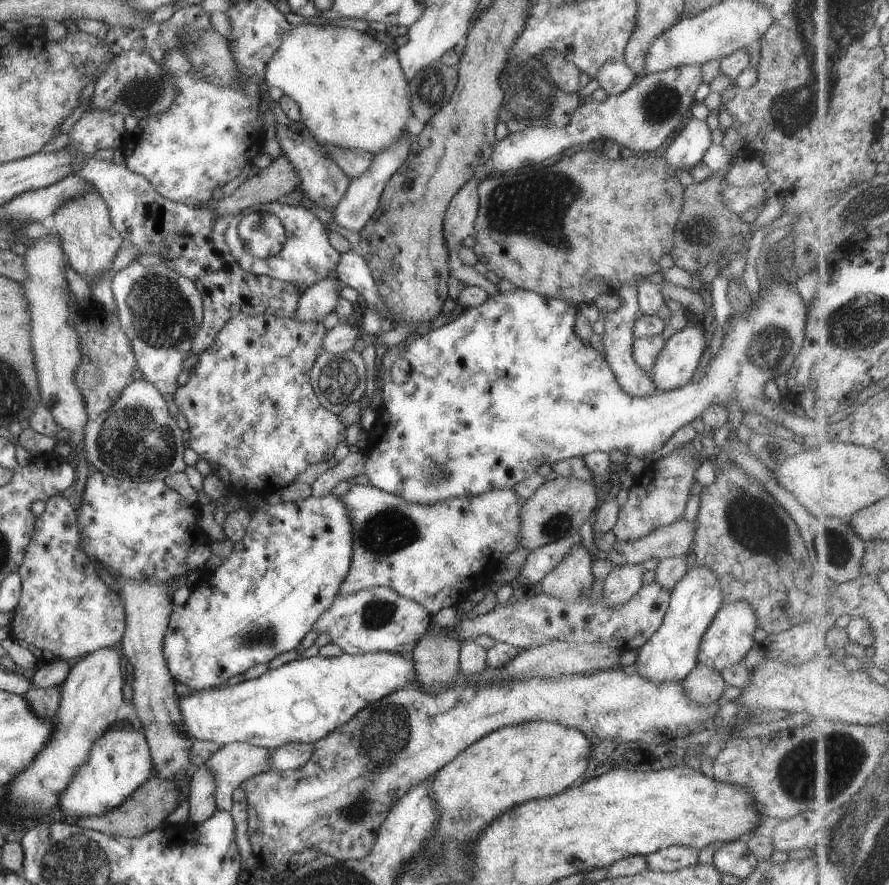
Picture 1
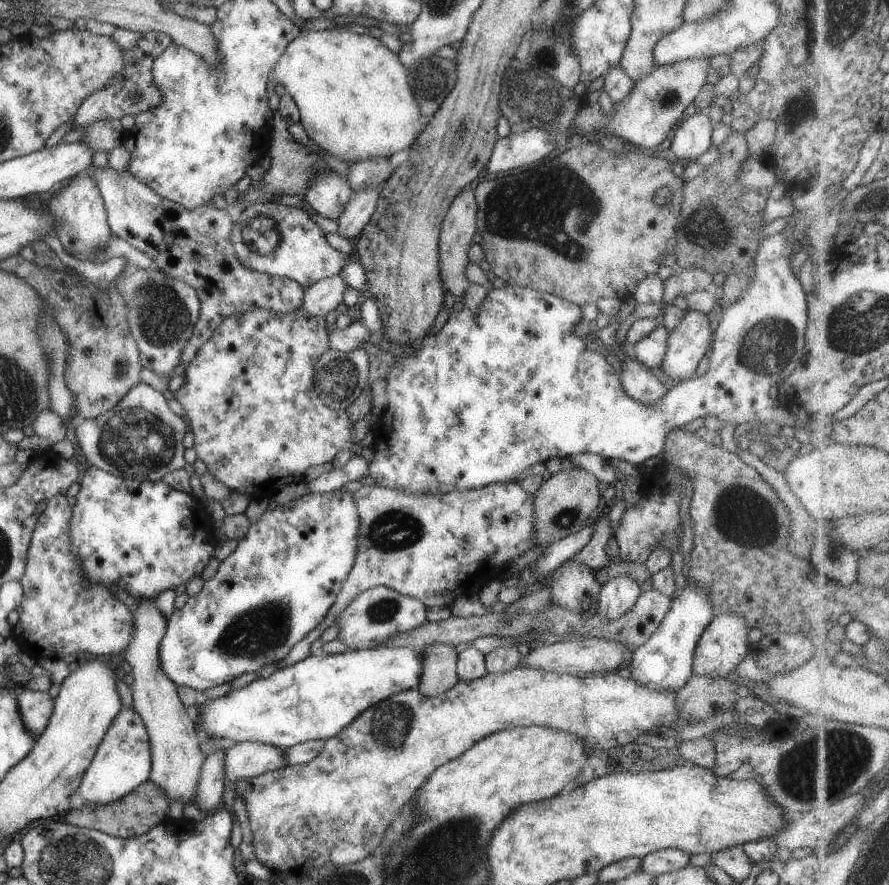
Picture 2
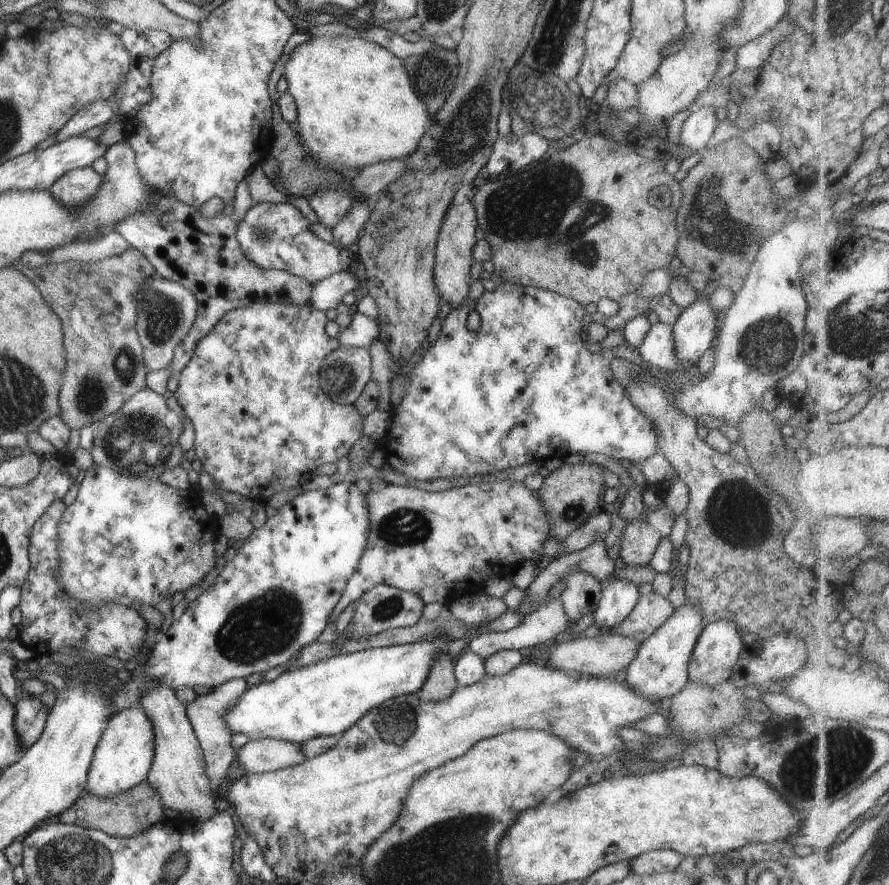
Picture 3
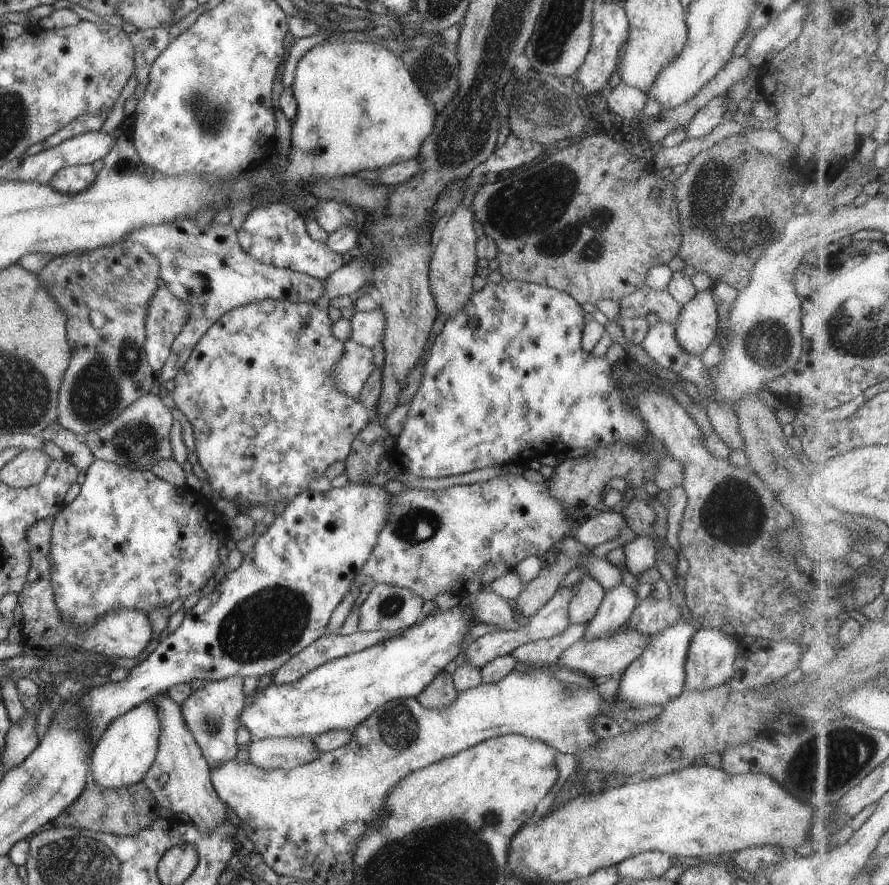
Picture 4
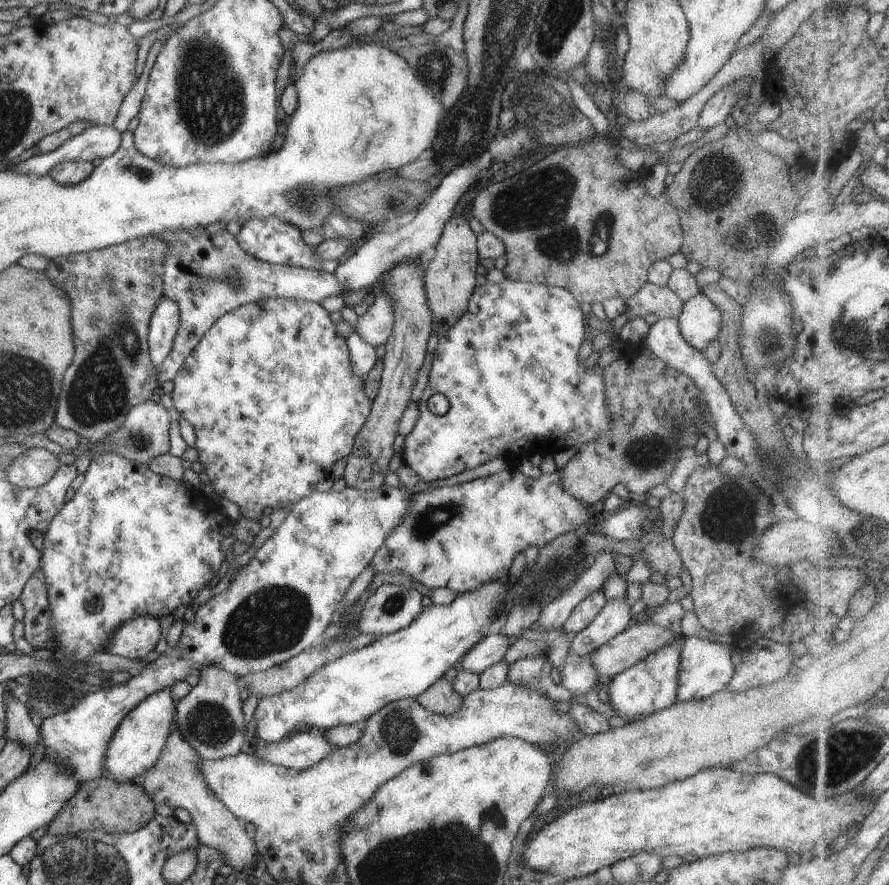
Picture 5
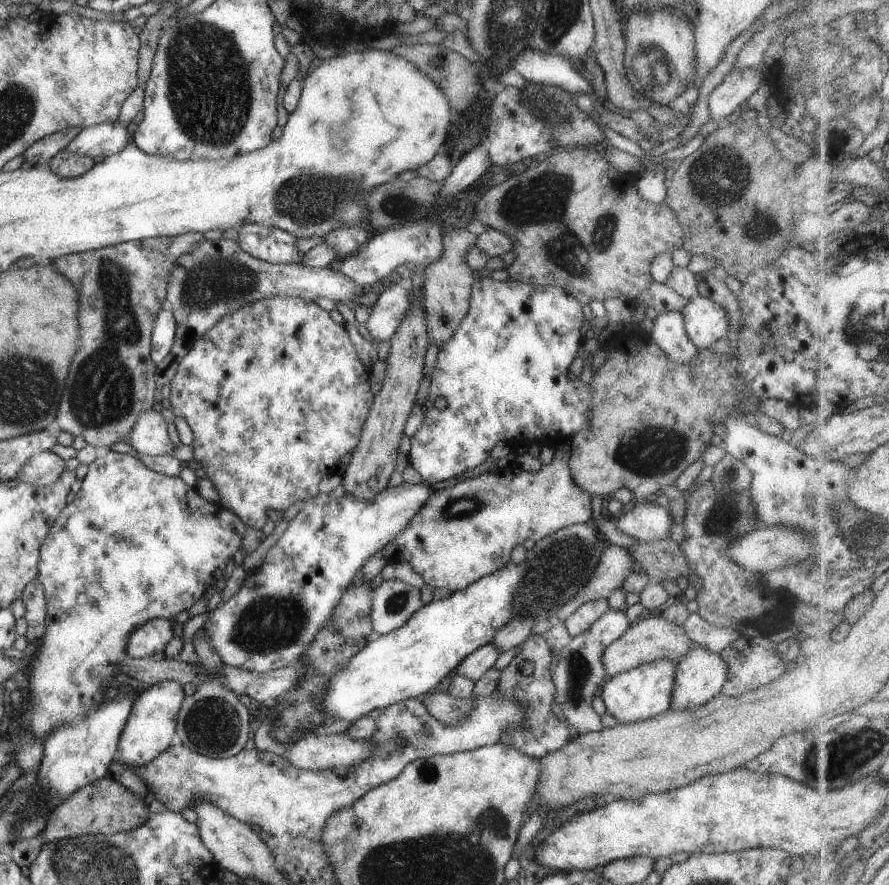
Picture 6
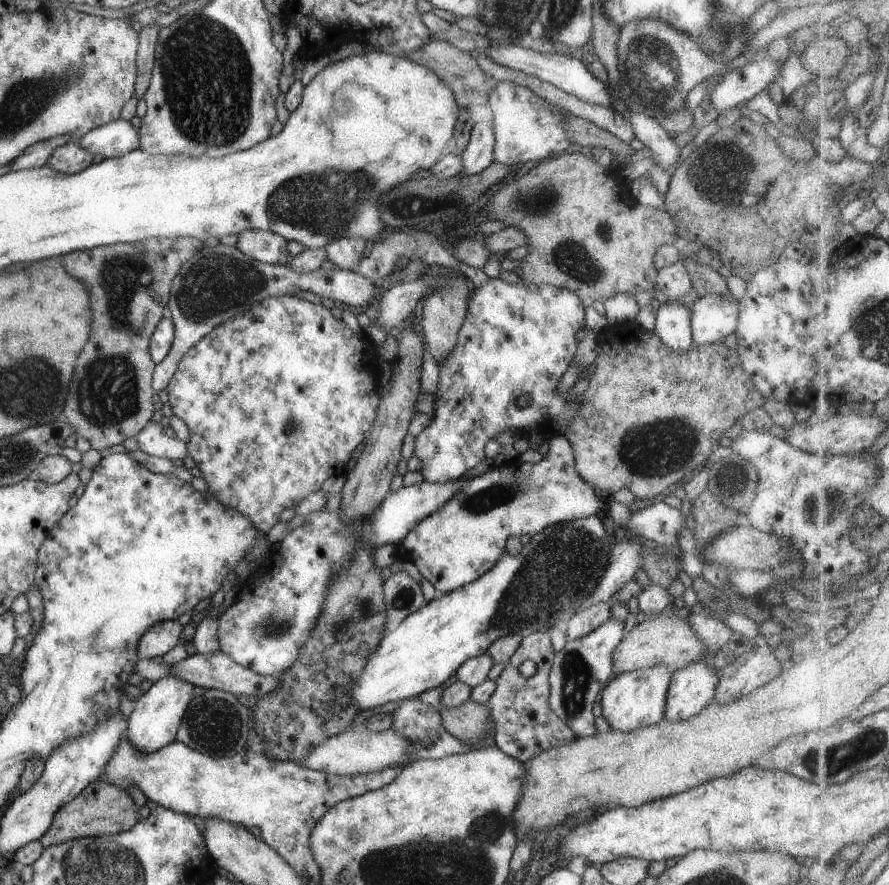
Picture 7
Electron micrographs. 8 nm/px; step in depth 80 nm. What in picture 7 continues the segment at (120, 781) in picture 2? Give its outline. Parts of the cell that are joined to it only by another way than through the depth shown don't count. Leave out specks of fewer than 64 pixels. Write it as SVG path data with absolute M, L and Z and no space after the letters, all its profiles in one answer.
M167 675L165 678L155 681L145 693L134 701L133 710L127 715L129 718L126 721L122 738L131 744L131 748L137 754L153 754L159 748L167 746L167 743L174 741L180 719L191 700L191 690L193 690L193 686L189 682L179 680L175 676Z

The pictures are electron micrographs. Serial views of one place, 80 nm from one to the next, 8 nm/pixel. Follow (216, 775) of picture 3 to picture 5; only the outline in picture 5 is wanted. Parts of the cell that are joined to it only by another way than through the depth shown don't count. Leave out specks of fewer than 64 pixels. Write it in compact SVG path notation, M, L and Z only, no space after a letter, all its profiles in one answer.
M205 665L202 666L200 670L200 677L197 684L192 686L187 695L183 696L175 703L174 725L182 734L182 737L186 739L187 744L195 749L199 758L222 759L230 757L237 754L244 746L248 745L243 739L246 724L243 721L243 715L241 713L239 690L240 688L235 675L229 674L226 670L220 669L218 666Z

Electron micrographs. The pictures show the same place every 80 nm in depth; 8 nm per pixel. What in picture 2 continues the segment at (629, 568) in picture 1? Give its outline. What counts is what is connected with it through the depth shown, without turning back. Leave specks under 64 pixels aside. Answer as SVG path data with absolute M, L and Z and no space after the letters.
M627 575L610 578L600 585L595 600L598 608L596 612L605 621L612 621L626 613L637 600L641 590L640 584Z

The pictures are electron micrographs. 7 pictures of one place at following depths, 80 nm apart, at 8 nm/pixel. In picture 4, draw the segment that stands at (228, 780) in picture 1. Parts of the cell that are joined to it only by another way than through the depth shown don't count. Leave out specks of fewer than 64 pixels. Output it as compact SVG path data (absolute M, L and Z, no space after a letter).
M267 737L251 740L248 761L264 769L292 769L317 758L319 754L312 737Z

